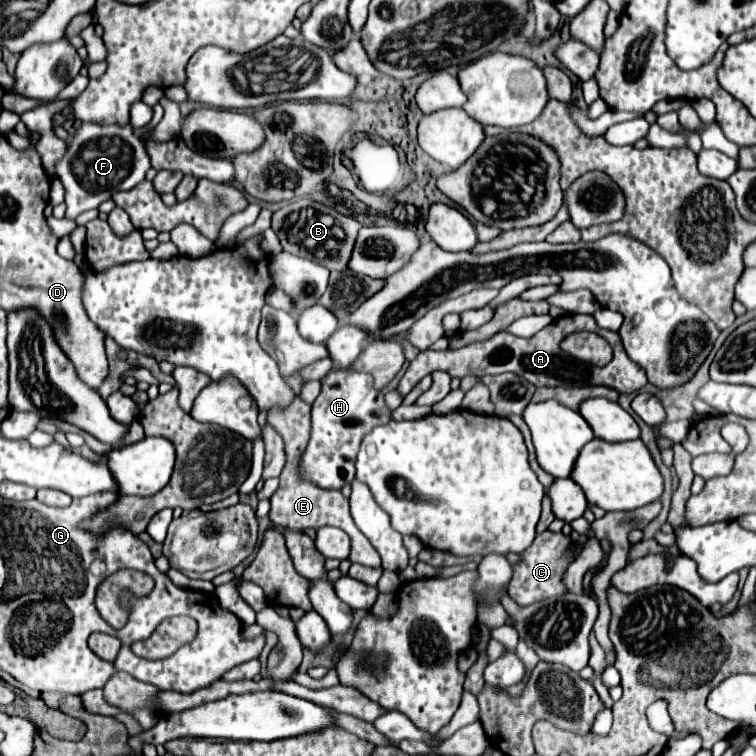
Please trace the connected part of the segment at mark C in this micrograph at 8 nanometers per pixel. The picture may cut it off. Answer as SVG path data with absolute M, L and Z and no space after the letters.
M545 497L543 499L543 513L541 513L541 519L539 519L536 526L536 532L539 535L535 537L535 541L531 543L531 547L523 553L523 561L515 565L515 573L513 573L513 579L511 579L509 589L507 589L509 597L515 603L529 605L529 603L535 603L535 601L541 601L541 599L563 595L567 591L567 587L563 583L563 573L569 567L569 563L575 561L569 555L569 547L573 547L575 541L571 537L563 535L563 533L551 533L551 531L547 531L549 523L553 523L553 521L555 521L555 515L551 511L551 503Z

